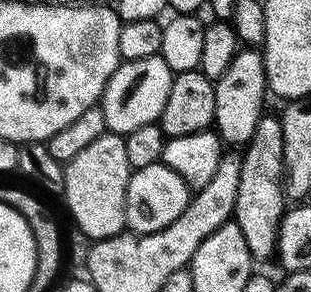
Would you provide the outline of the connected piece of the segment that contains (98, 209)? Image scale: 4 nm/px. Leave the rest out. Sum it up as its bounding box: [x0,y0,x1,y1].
[63,132,135,243]

